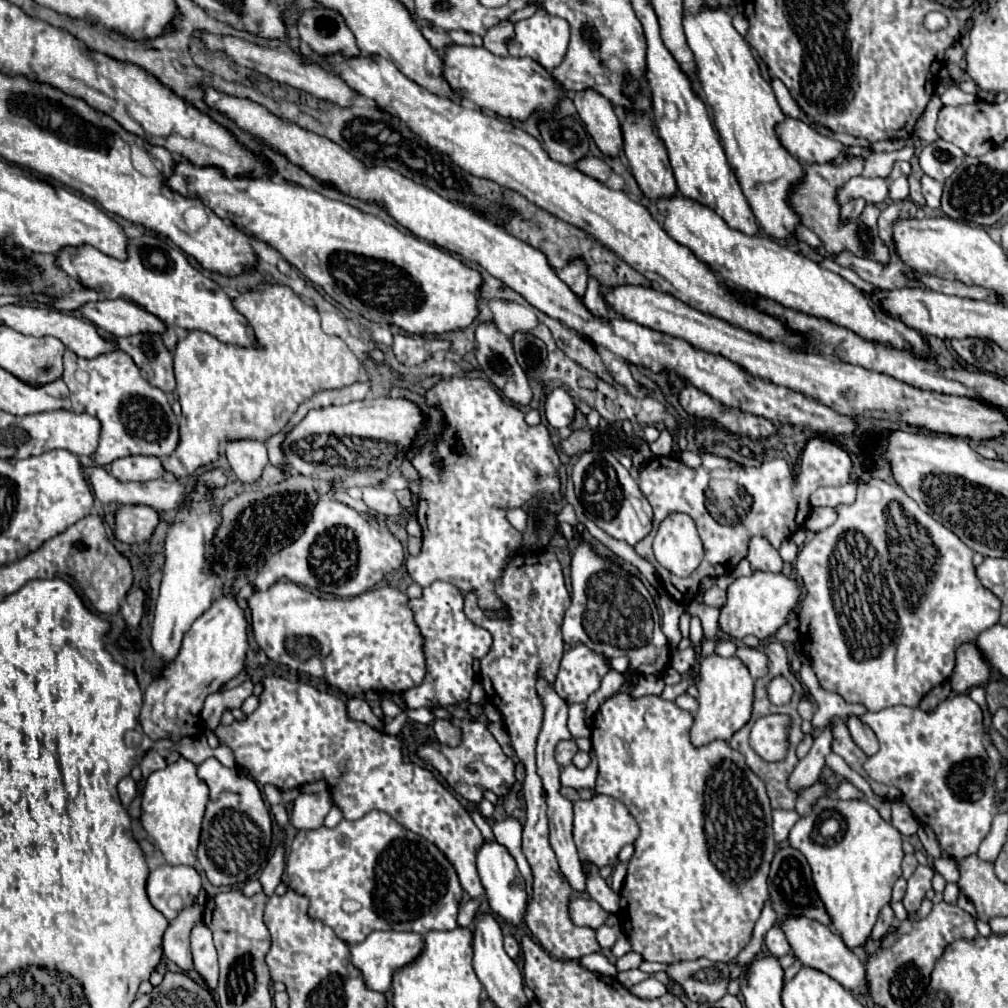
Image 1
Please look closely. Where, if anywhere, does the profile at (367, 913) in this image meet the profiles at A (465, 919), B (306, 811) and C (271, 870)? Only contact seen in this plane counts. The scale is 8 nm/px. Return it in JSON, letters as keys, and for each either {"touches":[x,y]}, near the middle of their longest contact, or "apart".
{"A":{"touches":[458,913]},"B":{"touches":[311,830]},"C":{"touches":[284,864]}}

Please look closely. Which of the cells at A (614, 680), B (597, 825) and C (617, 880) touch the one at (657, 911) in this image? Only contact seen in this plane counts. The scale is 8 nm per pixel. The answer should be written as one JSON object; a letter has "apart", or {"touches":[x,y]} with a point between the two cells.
{"A":{"touches":[606,699]},"B":{"touches":[626,808]},"C":{"touches":[624,879]}}

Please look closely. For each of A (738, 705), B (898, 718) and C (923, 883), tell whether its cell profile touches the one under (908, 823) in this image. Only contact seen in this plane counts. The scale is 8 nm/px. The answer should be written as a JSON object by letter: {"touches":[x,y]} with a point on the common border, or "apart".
{"A":"apart","B":{"touches":[911,810]},"C":"apart"}

